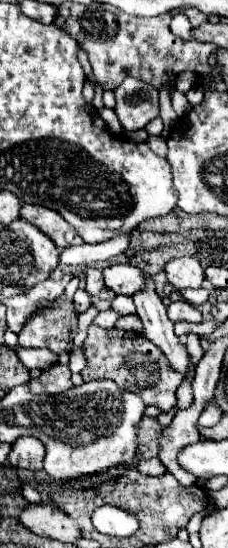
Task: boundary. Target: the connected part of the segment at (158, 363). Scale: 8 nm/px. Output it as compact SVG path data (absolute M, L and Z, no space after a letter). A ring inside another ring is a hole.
M91 324L87 332L89 332L89 336L83 342L83 354L87 358L87 366L81 372L85 382L109 378L109 380L115 380L123 390L129 390L129 392L135 392L137 396L141 396L145 404L157 406L161 412L169 412L175 406L175 402L177 402L175 390L179 388L183 376L181 376L181 372L171 368L169 360L155 344L151 344L151 360L149 360L149 354L135 348L135 346L139 346L139 344L135 344L135 338L137 338L135 332L127 332L127 330L119 330L119 328L107 330L97 324ZM149 364L151 364L151 372L149 372Z

